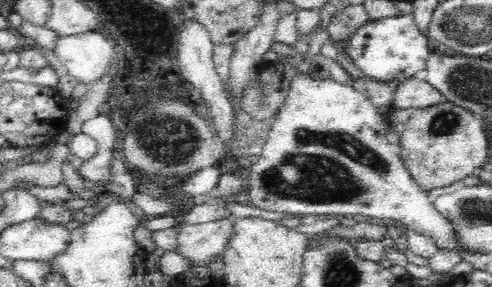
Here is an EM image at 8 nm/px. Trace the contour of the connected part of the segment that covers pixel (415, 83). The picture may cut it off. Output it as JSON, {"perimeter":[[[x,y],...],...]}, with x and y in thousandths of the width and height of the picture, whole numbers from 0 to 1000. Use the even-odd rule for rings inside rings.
{"perimeter":[[[839,265],[811,282],[811,296],[799,324],[795,366],[803,380],[829,380],[833,373],[852,380],[852,373],[884,366],[900,348],[904,348],[900,324],[894,324],[868,282],[852,282],[848,268]]]}

